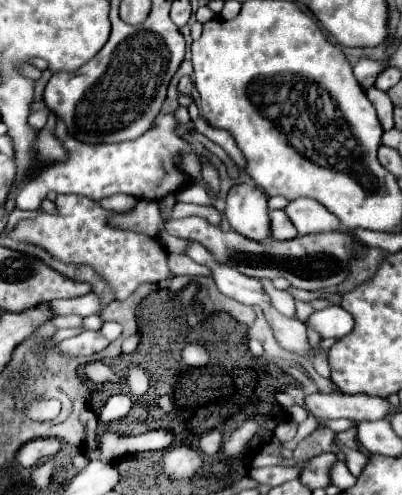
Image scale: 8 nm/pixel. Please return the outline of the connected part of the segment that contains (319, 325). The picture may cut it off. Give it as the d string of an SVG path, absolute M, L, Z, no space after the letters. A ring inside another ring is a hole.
M326 307L322 311L314 311L306 319L306 325L310 329L314 329L322 339L328 339L328 337L338 339L338 337L344 337L352 331L354 319L342 307Z

